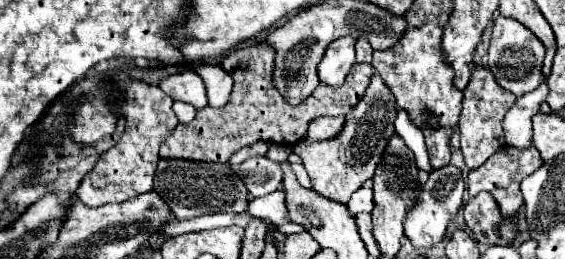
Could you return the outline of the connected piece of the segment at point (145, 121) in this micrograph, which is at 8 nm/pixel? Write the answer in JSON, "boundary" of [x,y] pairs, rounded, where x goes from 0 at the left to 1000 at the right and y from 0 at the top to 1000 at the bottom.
{"boundary":[[[221,309],[211,324],[211,340],[221,355],[218,394],[218,448],[225,456],[221,517],[200,571],[179,595],[172,641],[161,656],[158,680],[147,687],[143,718],[136,726],[136,764],[161,803],[200,780],[221,780],[253,741],[267,741],[285,548],[292,548],[313,486],[313,448],[303,425],[306,386],[292,371],[281,332],[267,332],[250,309]]]}

